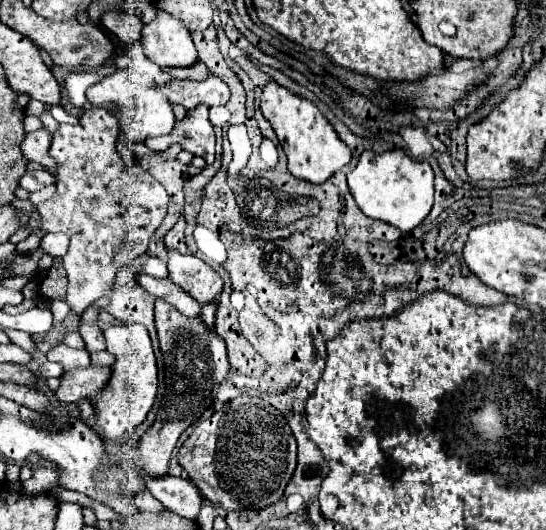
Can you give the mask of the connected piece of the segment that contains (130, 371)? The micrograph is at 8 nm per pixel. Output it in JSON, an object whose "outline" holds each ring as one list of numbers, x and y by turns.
{"outline":[[122,324,104,330,106,348,116,356,112,376,100,394,92,396,90,402,96,410,96,432,114,444,124,444,124,434,132,434,148,416,158,394,158,372,150,336,142,324]]}

